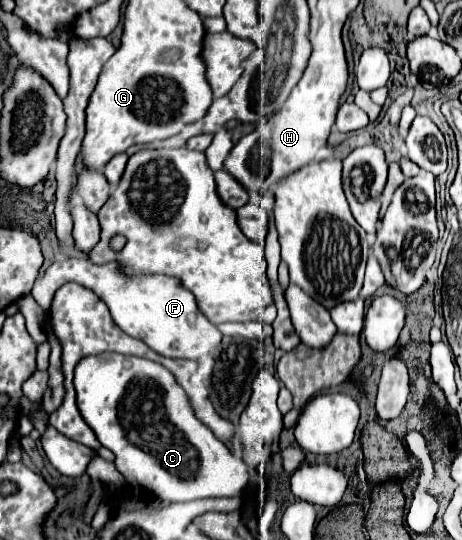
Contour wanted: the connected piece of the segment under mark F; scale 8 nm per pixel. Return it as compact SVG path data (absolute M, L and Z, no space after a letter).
M83 257L63 261L55 261L33 285L31 295L41 305L45 313L45 329L47 329L47 341L51 345L51 357L49 357L49 389L43 395L43 409L47 413L53 413L63 399L63 375L59 371L61 365L61 343L51 331L51 301L55 291L65 283L79 283L93 293L97 293L105 305L111 311L111 317L115 325L125 331L127 335L133 335L135 339L145 341L153 351L173 357L173 359L199 359L201 355L213 351L217 343L221 341L221 331L199 311L195 295L185 289L175 277L167 275L127 275L123 273L121 265L117 261L111 261L107 265L95 265L91 261L85 261Z

